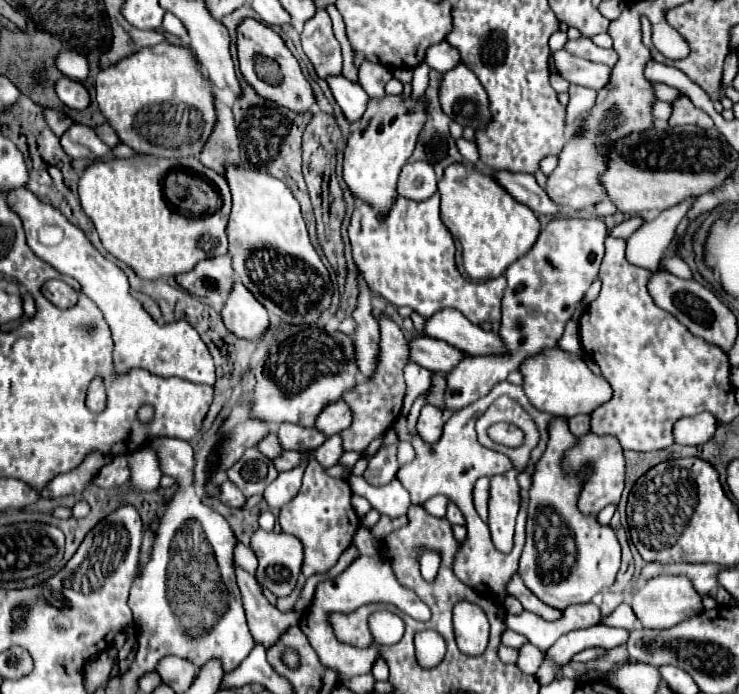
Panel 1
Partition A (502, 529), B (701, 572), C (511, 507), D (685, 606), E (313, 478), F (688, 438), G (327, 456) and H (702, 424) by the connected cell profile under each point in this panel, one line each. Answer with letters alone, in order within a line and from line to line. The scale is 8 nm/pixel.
A C
B
D
E
F H
G

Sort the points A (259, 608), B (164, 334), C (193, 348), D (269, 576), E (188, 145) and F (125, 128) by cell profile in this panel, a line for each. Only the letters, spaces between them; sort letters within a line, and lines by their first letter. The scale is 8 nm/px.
A
B C
D
E F

